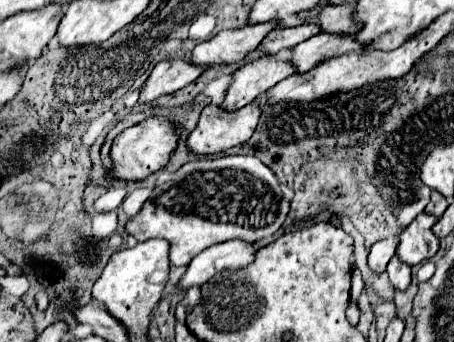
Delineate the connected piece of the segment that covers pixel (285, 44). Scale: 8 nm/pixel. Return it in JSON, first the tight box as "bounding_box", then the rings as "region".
{"bounding_box":[258,24,320,56],"region":[[[302,24],[296,28],[284,28],[284,30],[272,30],[262,44],[258,46],[258,50],[262,50],[266,56],[274,56],[280,50],[288,50],[304,40],[308,40],[310,36],[318,34],[320,28],[316,28],[316,24]]]}

